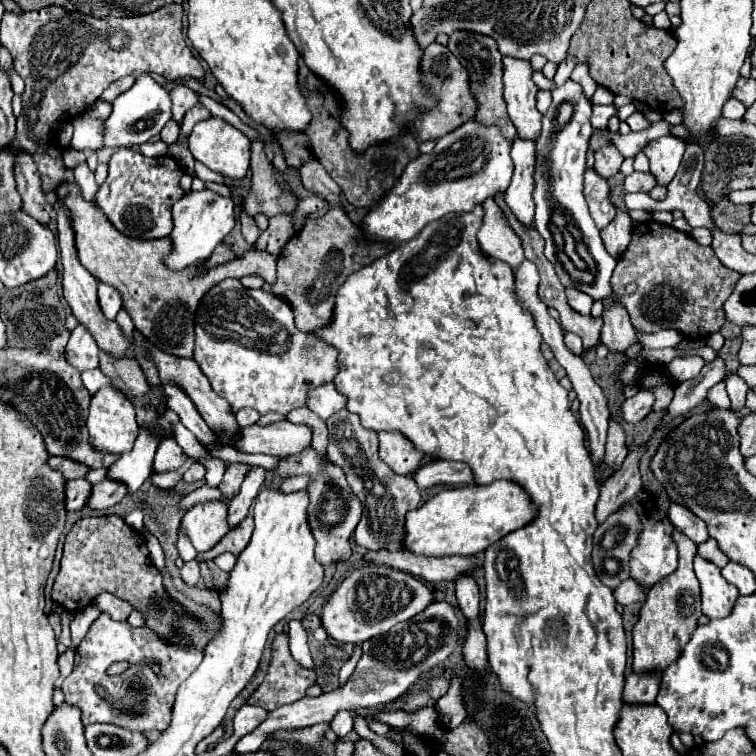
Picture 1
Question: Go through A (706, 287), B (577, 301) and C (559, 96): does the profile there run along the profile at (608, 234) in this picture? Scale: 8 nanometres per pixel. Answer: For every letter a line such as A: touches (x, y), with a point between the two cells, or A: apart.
A: touches (627, 244)
B: apart
C: touches (605, 246)

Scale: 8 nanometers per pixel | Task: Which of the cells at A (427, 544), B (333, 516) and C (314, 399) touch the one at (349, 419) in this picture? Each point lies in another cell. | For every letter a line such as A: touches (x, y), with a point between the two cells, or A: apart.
A: touches (404, 524)
B: touches (351, 491)
C: touches (335, 413)

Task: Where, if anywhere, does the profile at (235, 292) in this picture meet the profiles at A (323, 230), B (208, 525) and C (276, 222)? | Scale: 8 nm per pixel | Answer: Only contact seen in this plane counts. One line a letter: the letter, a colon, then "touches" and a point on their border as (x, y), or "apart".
A: touches (289, 307)
B: apart
C: apart

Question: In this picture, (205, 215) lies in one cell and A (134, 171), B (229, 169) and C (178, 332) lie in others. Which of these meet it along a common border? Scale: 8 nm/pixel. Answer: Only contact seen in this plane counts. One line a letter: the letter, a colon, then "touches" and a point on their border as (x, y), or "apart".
A: touches (171, 214)
B: apart
C: touches (169, 256)

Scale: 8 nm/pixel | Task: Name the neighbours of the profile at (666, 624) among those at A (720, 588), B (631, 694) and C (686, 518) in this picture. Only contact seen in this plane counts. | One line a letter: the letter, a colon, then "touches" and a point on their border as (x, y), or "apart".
A: touches (698, 582)
B: touches (646, 672)
C: touches (685, 535)

